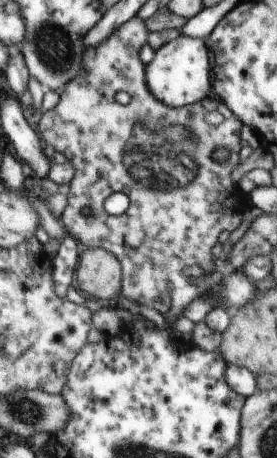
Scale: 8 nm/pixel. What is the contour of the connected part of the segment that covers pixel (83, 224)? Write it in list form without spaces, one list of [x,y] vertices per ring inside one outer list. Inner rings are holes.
[[[134,16],[127,22],[122,24],[106,41],[102,42],[95,48],[86,48],[81,69],[66,85],[65,91],[61,94],[59,104],[52,110],[43,112],[42,118],[39,122],[40,133],[44,137],[44,141],[47,144],[52,145],[57,153],[64,154],[68,160],[72,162],[75,169],[75,176],[70,182],[70,190],[67,194],[67,204],[63,215],[61,217],[61,223],[65,228],[66,234],[74,236],[76,241],[80,241],[82,245],[86,245],[86,248],[102,248],[110,253],[113,253],[118,261],[121,263],[122,279],[121,279],[121,295],[134,301],[140,305],[148,305],[148,307],[154,307],[156,311],[159,311],[163,316],[168,313],[170,309],[171,298],[168,296],[166,287],[170,280],[168,275],[174,275],[178,271],[182,271],[184,267],[194,267],[194,265],[200,265],[207,275],[211,275],[214,271],[212,263],[212,248],[214,243],[217,242],[218,235],[223,232],[232,232],[242,221],[244,221],[244,213],[250,210],[248,201],[240,188],[230,178],[230,174],[240,164],[240,129],[242,129],[243,123],[232,113],[232,110],[224,103],[210,98],[204,98],[202,101],[195,103],[194,105],[187,105],[183,108],[171,108],[164,105],[164,102],[158,101],[148,89],[145,78],[145,63],[139,56],[140,48],[147,43],[149,31],[145,26],[145,22]],[[118,91],[126,91],[131,97],[130,103],[122,105],[114,98],[115,93]],[[223,147],[224,151],[228,151],[230,155],[225,163],[216,163],[212,159],[212,153],[215,153],[218,148]],[[121,191],[130,198],[130,207],[120,215],[110,215],[106,213],[104,209],[104,202],[109,195]],[[88,207],[88,215],[82,213],[82,209]]]

